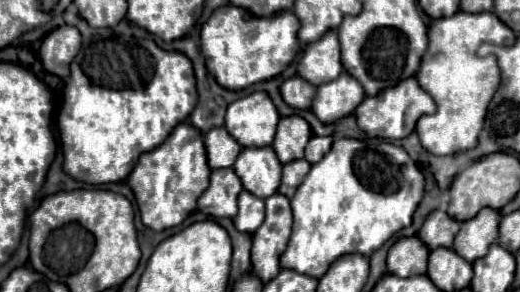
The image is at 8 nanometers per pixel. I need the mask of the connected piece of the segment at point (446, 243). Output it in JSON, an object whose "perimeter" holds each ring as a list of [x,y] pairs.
{"perimeter":[[[433,211],[429,213],[429,217],[425,219],[421,231],[419,231],[419,239],[429,247],[429,249],[451,249],[453,247],[453,239],[459,231],[459,225],[455,219],[449,219],[449,215],[445,215],[445,211]]]}

